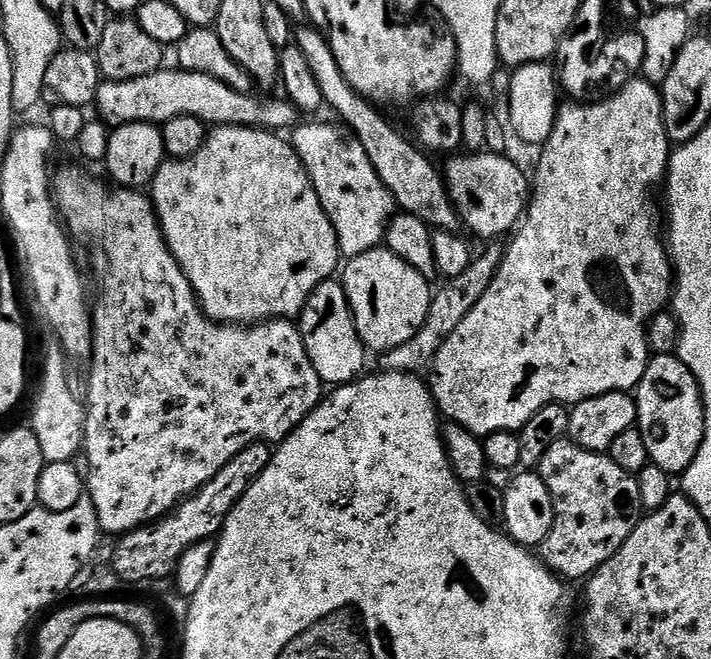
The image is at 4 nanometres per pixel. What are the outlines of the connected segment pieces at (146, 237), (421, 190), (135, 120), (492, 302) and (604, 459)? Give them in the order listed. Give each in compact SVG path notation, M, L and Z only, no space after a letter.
M60 168L54 172L54 199L69 237L77 245L92 243L96 247L97 258L101 260L100 268L104 271L104 277L100 280L100 297L97 300L95 297L92 308L92 369L88 372L82 456L88 459L86 496L94 506L101 533L113 532L113 537L119 538L125 532L143 528L145 524L155 524L168 515L176 505L193 496L203 484L210 482L210 478L214 478L214 474L218 474L218 470L222 470L222 466L226 466L230 458L246 450L246 446L257 441L279 442L288 437L320 405L322 385L318 378L318 370L310 366L310 358L306 354L299 327L291 319L266 320L247 326L218 324L210 319L200 307L200 301L197 300L196 292L190 286L182 266L178 266L174 254L168 248L151 199L143 191L135 188L109 187L105 184L80 168Z
M302 24L295 29L293 41L295 47L302 50L302 54L305 55L306 62L309 63L310 70L321 87L325 105L338 114L340 118L338 120L362 144L380 180L391 192L395 205L403 212L422 218L434 230L457 231L462 224L461 218L448 196L441 171L429 160L431 157L410 138L410 141L404 138L379 113L381 111L371 101L365 100L350 87L345 76L338 70L337 60L323 33L310 24Z
M161 70L133 80L104 80L100 89L96 92L94 108L97 108L99 119L112 126L122 124L154 124L163 126L166 121L179 116L197 116L208 126L223 126L225 128L262 128L265 130L291 129L297 123L298 113L296 107L287 98L280 100L259 100L256 94L230 90L226 82L218 82L206 74L194 74L183 70L167 72Z
M633 78L624 88L603 100L567 103L559 105L553 133L539 149L540 161L536 164L536 176L534 172L534 195L526 209L526 215L507 241L509 244L506 244L504 259L500 261L496 276L490 282L490 290L486 290L486 294L478 298L478 306L474 306L474 310L470 310L470 314L462 318L458 330L454 330L454 334L450 334L446 342L442 342L442 350L438 350L430 368L430 372L433 372L430 391L439 415L445 421L466 426L466 430L481 438L495 432L519 433L526 422L530 422L530 418L534 418L534 414L542 410L542 406L571 406L586 402L586 398L611 392L631 393L639 384L650 359L648 326L657 314L665 311L666 305L672 299L674 269L665 237L662 235L662 212L661 209L660 212L656 209L656 196L658 200L658 189L668 175L670 155L661 89L646 79Z
M567 438L554 442L554 446L550 446L546 454L542 454L538 474L550 490L550 498L554 502L556 515L550 534L543 544L539 545L539 559L565 581L573 582L572 580L580 579L583 581L592 573L597 572L640 525L642 509L636 477L626 474L622 466L614 466L614 462L607 454L587 452L585 448L579 448L573 440Z

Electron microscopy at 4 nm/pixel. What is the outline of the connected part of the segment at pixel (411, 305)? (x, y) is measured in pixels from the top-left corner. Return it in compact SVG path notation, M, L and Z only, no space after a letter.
M387 247L372 248L366 253L349 259L342 268L342 283L346 298L352 307L352 317L365 349L372 348L383 354L410 342L414 334L426 322L430 302L434 295L433 285L414 266L406 266Z

